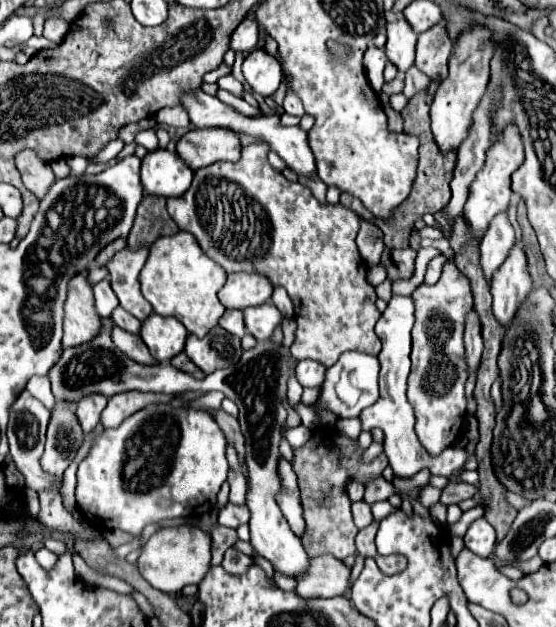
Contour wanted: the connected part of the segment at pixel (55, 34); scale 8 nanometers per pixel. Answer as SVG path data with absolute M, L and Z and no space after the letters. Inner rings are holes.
M48 18L46 24L44 24L44 38L52 40L52 42L62 42L62 38L66 36L68 32L68 22L66 20L60 20L60 18Z

